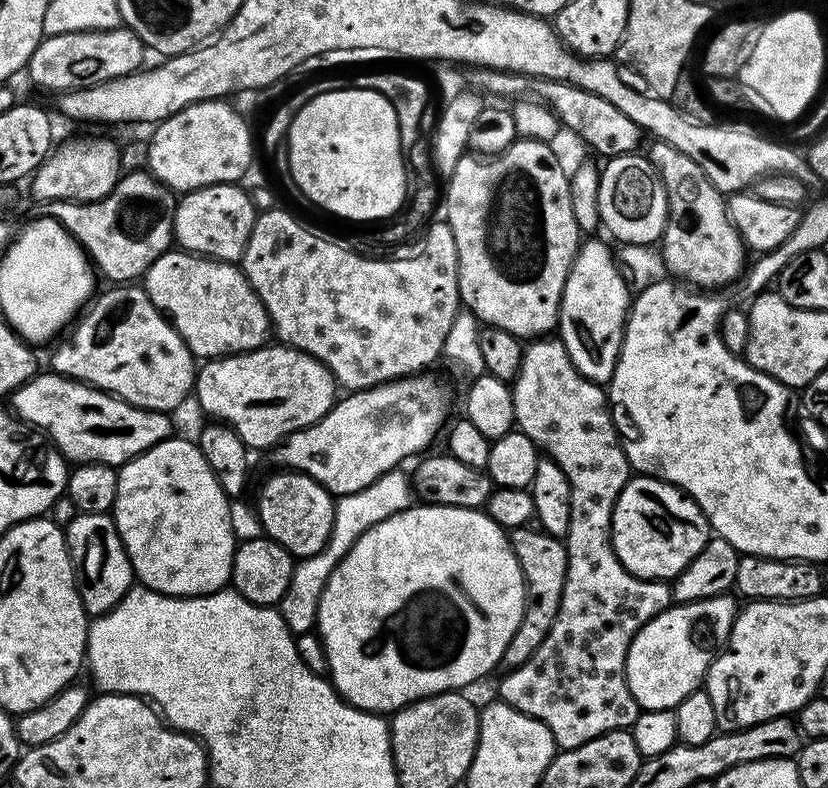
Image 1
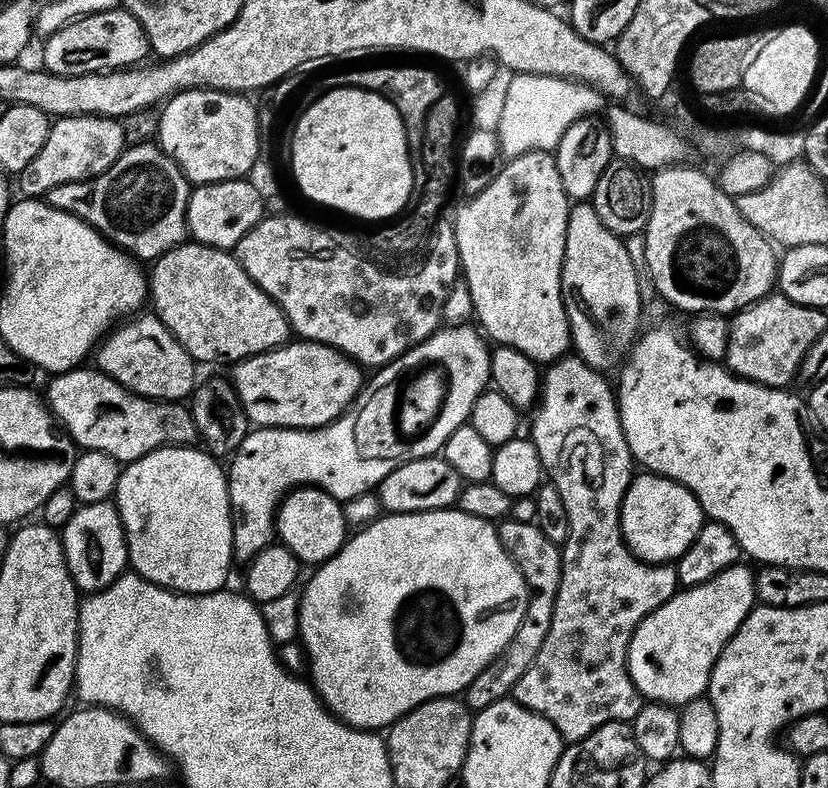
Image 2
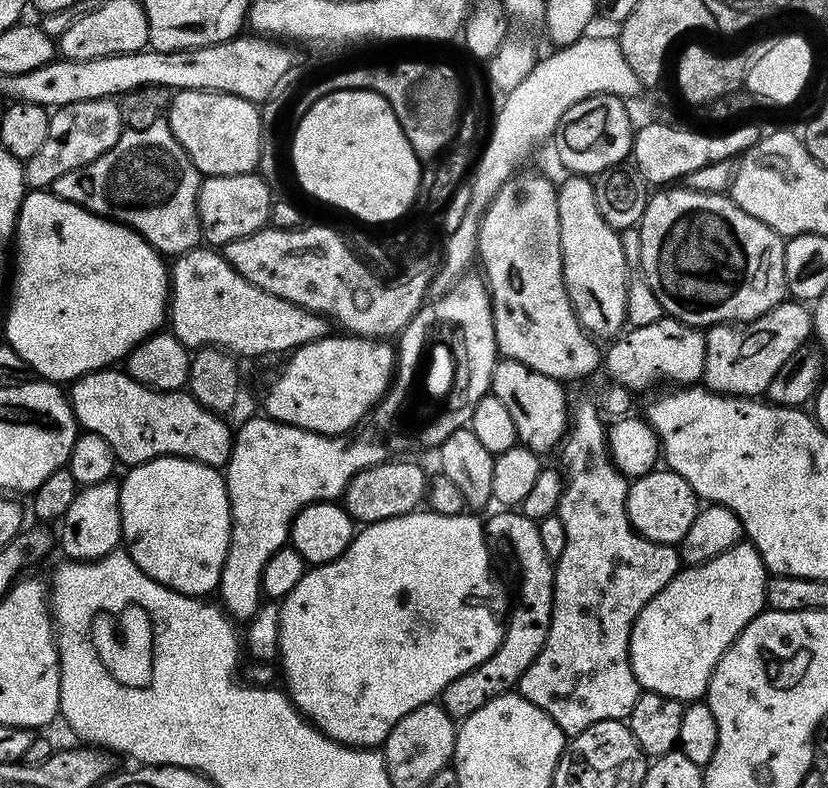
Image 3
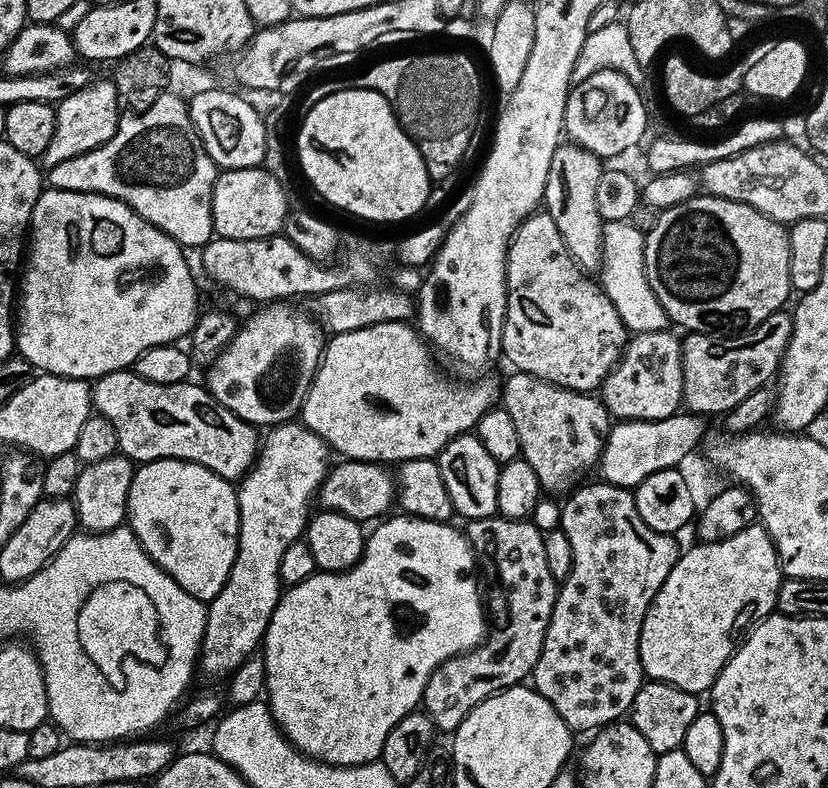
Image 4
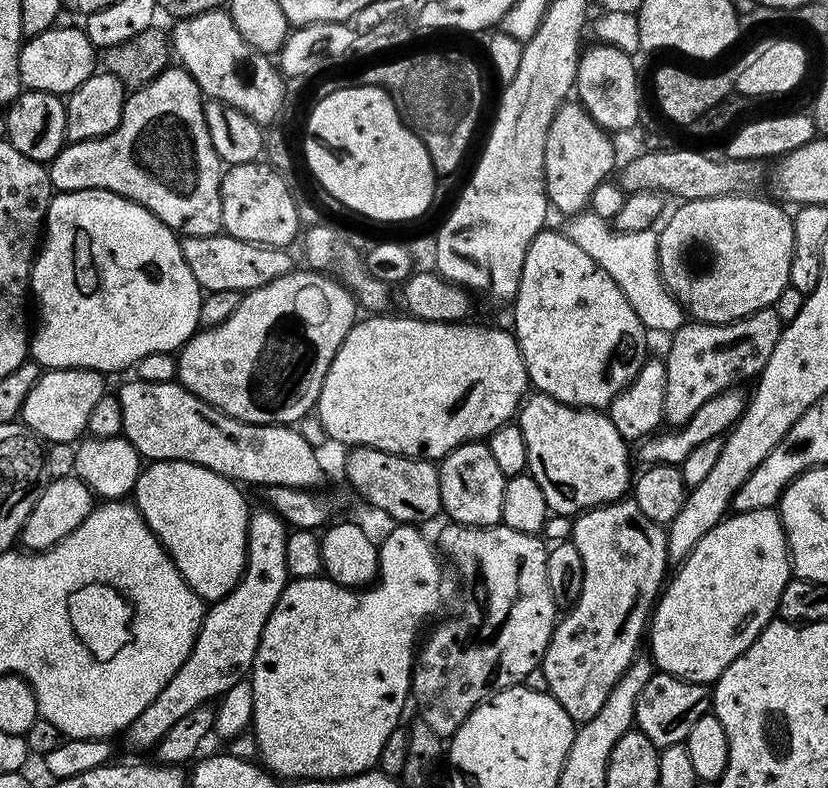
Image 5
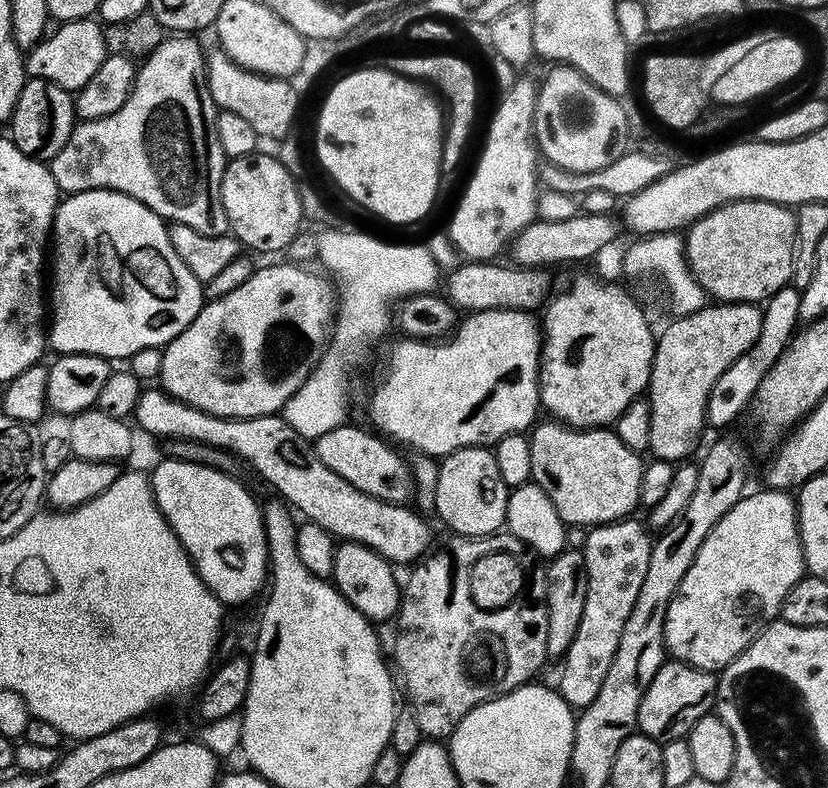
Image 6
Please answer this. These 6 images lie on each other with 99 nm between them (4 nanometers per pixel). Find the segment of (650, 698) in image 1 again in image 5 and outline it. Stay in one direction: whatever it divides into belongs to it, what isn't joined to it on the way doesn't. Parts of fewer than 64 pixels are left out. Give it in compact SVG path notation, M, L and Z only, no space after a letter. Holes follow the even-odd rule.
M776 508L729 514L711 528L682 561L676 577L667 581L650 617L650 659L659 671L695 684L715 685L716 679L752 645L754 638L777 615L782 590L793 579L788 539Z

